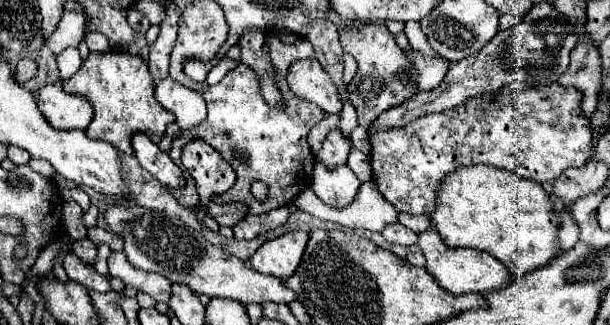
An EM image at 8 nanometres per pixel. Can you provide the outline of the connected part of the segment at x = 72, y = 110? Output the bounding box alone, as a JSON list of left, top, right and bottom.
[37,80,93,130]

